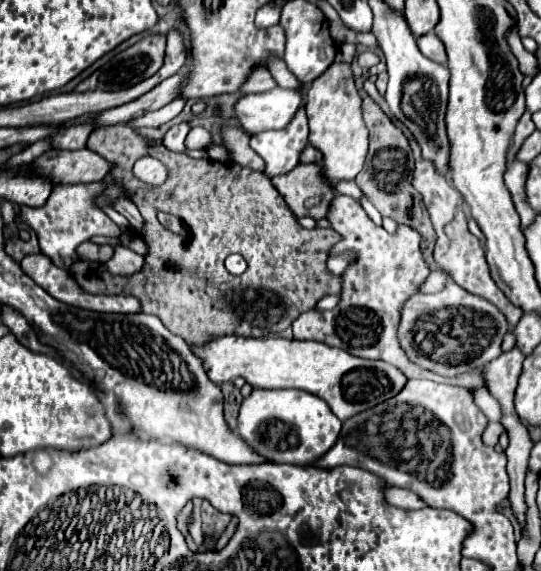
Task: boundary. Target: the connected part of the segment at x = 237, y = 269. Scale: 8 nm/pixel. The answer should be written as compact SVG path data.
M228 255L226 257L226 261L224 261L224 265L226 265L226 269L232 273L232 275L242 275L244 271L246 271L246 261L244 261L244 257L242 255Z

